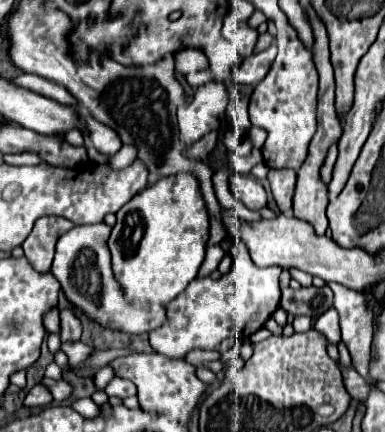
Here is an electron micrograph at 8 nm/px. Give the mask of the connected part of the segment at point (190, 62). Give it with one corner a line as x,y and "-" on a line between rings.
184,49
180,53
174,55
176,59
176,69
186,75
190,71
200,71
200,69
206,69
208,67
208,59
204,53
194,53
194,49

